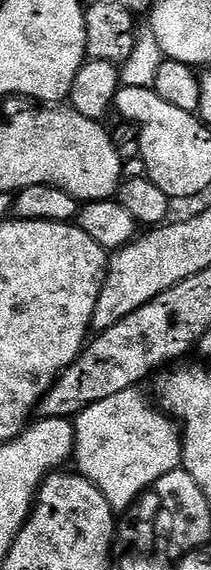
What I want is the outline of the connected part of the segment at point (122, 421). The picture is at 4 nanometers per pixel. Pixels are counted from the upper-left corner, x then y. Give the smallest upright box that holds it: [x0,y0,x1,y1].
[74,387,182,513]

